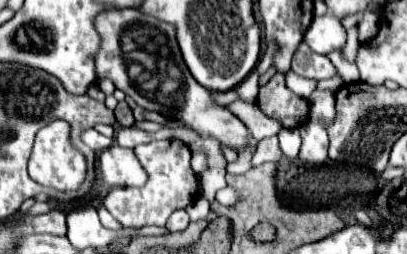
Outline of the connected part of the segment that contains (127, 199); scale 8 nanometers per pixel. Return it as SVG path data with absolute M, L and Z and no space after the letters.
M152 141L138 145L134 149L142 167L148 171L148 183L144 187L116 187L104 197L104 207L124 225L124 227L144 227L158 225L164 227L168 217L176 209L188 207L196 195L196 175L190 169L190 151L184 143L170 141Z

